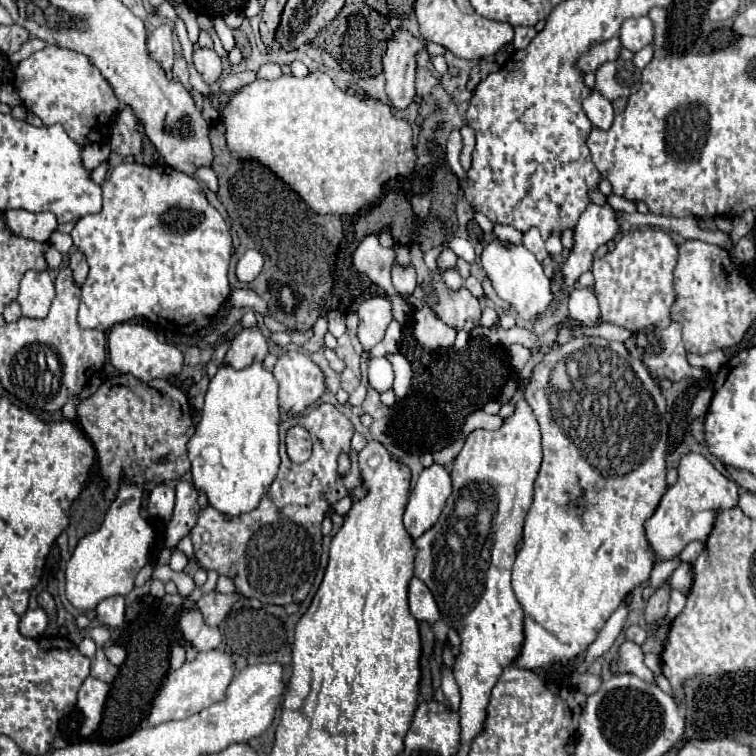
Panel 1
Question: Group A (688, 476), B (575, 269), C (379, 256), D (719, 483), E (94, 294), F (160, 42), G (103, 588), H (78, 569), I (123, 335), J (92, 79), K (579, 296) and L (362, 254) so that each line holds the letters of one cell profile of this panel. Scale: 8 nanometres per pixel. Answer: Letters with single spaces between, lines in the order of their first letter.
A D
B
C L
E
F
G H
I
J
K

